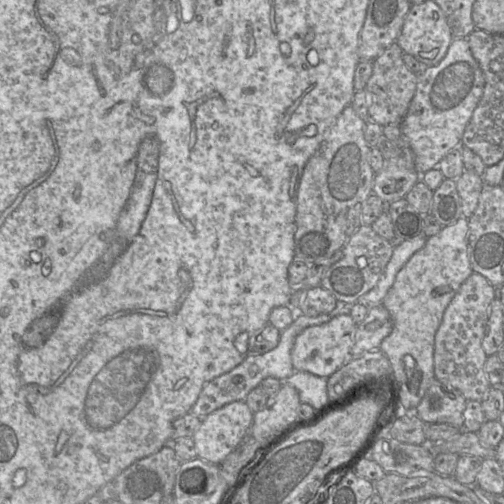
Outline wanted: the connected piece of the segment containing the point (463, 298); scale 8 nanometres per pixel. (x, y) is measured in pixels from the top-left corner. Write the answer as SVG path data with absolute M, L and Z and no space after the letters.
M473 272L460 286L446 308L435 335L435 378L459 390L467 401L482 402L491 385L485 371L487 355L482 348L489 309L496 297L494 287L483 275Z

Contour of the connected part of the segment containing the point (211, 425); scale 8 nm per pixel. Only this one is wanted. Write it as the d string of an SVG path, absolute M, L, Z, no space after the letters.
M234 401L204 417L193 435L197 457L219 465L248 436L253 413L245 401Z

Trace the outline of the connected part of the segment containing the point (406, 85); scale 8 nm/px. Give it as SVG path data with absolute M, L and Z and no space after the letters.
M397 42L385 49L374 59L373 71L366 84L365 90L370 98L368 119L381 126L401 124L416 91L418 74L408 69L403 53Z

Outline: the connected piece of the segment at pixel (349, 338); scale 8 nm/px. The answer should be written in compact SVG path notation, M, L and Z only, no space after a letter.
M340 314L327 323L305 328L295 338L291 351L294 370L309 372L322 378L331 376L350 358L356 326L349 314Z

